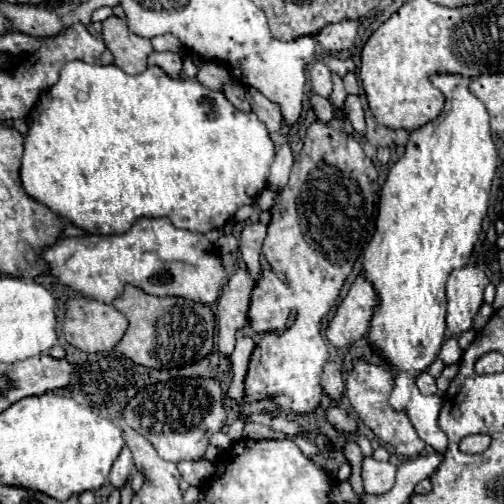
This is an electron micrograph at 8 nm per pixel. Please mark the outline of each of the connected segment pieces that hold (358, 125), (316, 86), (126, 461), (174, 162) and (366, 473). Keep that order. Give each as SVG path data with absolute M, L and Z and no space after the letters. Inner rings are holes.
M348 95L346 107L348 107L348 121L352 123L356 135L364 137L366 135L366 121L364 121L364 111L362 111L360 99L356 95Z
M316 61L310 67L310 81L312 81L314 93L318 93L322 97L330 97L330 93L332 93L332 73L324 63Z
M124 447L122 449L122 453L118 455L118 459L114 461L114 465L112 465L112 471L110 471L110 483L116 487L116 489L122 489L124 485L126 485L126 481L128 481L128 477L130 477L130 473L132 473L132 453L130 453L130 449L128 447Z
M70 61L62 67L60 79L48 91L40 95L36 105L28 115L28 135L24 139L24 157L20 167L20 181L24 191L44 203L50 211L60 217L66 217L70 223L80 227L86 233L94 235L120 235L132 227L132 223L140 217L168 217L176 229L208 233L212 229L220 229L226 221L234 217L234 213L242 205L250 205L256 201L260 191L266 187L268 171L274 159L274 143L268 135L268 129L256 115L248 115L232 107L232 103L218 91L206 89L196 79L172 79L160 67L148 67L140 75L126 75L116 65L90 65L84 61Z
M366 457L362 461L362 479L364 479L364 491L372 495L380 495L392 489L396 479L396 465L386 461L376 461L374 457Z

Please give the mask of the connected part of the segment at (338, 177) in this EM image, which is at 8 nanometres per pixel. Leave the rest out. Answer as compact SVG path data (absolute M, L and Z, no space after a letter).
M314 121L314 123L312 123L312 125L310 125L310 127L308 127L308 131L306 131L306 137L304 137L304 147L302 147L302 151L300 151L300 153L298 153L298 157L296 157L296 159L294 159L294 165L292 165L292 173L290 173L290 181L288 181L288 185L286 185L286 187L284 187L284 189L282 189L282 191L280 191L280 193L278 193L278 195L276 195L276 201L274 201L274 205L272 205L272 209L270 209L270 215L272 215L272 219L270 219L270 225L268 225L268 235L266 235L266 239L264 239L264 247L262 247L262 253L264 253L264 257L266 257L266 261L268 261L268 263L270 263L270 267L272 267L272 269L274 269L274 271L278 271L278 273L282 273L282 275L284 275L284 277L283 277L283 278L280 278L280 277L278 277L278 279L280 279L280 281L284 281L284 283L286 283L286 287L288 287L288 303L290 303L290 314L291 314L291 312L292 312L292 311L294 311L294 310L295 310L295 311L296 311L296 321L294 321L294 325L292 325L292 327L289 327L289 328L287 328L287 321L286 321L286 329L284 329L284 331L282 331L282 333L276 333L276 331L268 331L268 333L261 333L261 334L266 334L266 335L262 335L262 339L260 339L260 347L258 347L258 343L256 343L256 347L254 347L254 353L252 353L252 357L250 357L250 367L248 367L248 373L246 373L246 379L244 379L244 393L246 393L246 399L248 399L248 401L260 401L260 399L272 399L272 401L274 401L274 403L278 403L278 405L280 405L280 407L282 407L282 409L284 409L284 411L286 411L286 413L292 413L292 415L314 415L314 413L316 413L316 409L318 409L318 405L320 405L320 399L322 399L322 387L320 387L320 375L322 375L322 367L324 367L324 365L326 365L326 361L328 361L328 357L330 357L330 353L328 353L328 347L326 347L326 339L324 339L324 337L322 337L322 319L324 319L324 317L326 317L326 313L328 313L328 311L330 311L330 309L332 309L332 305L334 305L334 303L336 303L336 299L338 299L338 295L340 295L340 287L342 287L342 285L344 285L344 281L346 281L346 277L348 277L348 275L350 275L350 271L352 271L352 267L354 267L354 263L356 263L356 259L358 259L358 257L360 257L360 253L362 253L362 249L364 249L364 245L366 245L366 241L368 241L368 231L370 231L370 225L372 225L372 217L374 217L374 203L376 203L376 191L378 191L378 173L376 173L376 167L374 167L374 163L372 163L372 161L370 161L370 159L368 159L368 157L366 157L366 155L364 155L364 151L362 151L362 147L360 147L360 145L358 145L358 141L356 141L356 139L354 139L354 137L352 137L352 135L350 135L350 133L344 133L344 131L340 131L340 129L336 129L336 127L330 127L330 125L326 125L326 123L322 123L322 121Z

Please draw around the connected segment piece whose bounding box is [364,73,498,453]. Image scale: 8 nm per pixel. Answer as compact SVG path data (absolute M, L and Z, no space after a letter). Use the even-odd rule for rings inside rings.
M436 73L430 77L432 85L446 97L442 113L410 133L404 155L390 169L386 183L382 185L378 203L376 233L364 253L364 273L372 281L378 293L378 307L372 317L368 341L376 345L378 353L396 367L396 385L390 395L390 405L400 411L404 409L412 419L418 437L434 447L438 453L446 451L446 433L438 427L440 397L424 397L416 387L416 377L438 357L446 331L446 295L444 285L456 267L468 263L482 219L488 211L490 185L498 163L498 143L490 129L490 115L486 107L470 93L470 79L456 73Z

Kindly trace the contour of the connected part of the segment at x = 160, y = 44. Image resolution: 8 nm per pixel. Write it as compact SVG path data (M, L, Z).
M158 35L152 39L152 45L156 51L172 51L172 53L180 51L180 41L174 35Z

